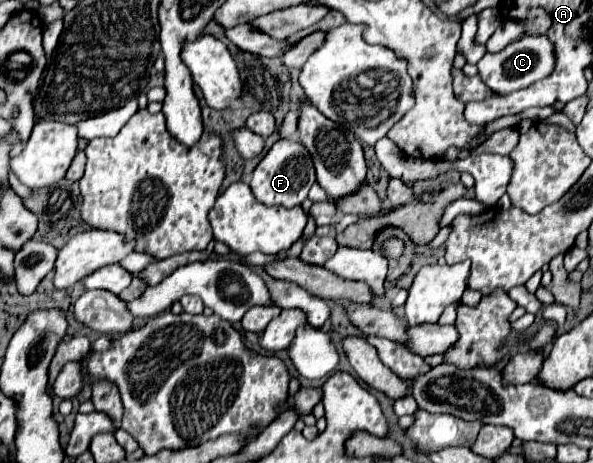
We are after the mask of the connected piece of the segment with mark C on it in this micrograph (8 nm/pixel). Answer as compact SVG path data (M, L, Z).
M540 34L540 36L524 36L524 38L516 40L516 42L510 42L500 52L484 54L482 60L478 62L478 74L484 80L484 84L488 88L492 88L494 92L510 94L510 92L520 90L520 88L498 88L498 86L522 86L522 88L528 88L536 80L542 80L542 78L550 76L554 72L554 66L556 66L554 44L550 42L550 38L546 34Z

